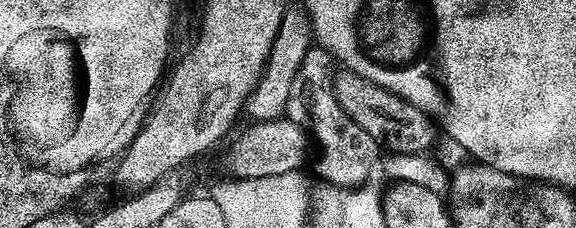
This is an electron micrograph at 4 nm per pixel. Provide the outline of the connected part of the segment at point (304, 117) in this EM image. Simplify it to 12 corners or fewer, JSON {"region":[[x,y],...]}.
{"region":[[307,50],[284,117],[319,145],[314,173],[359,187],[379,143],[343,116],[333,59]]}

